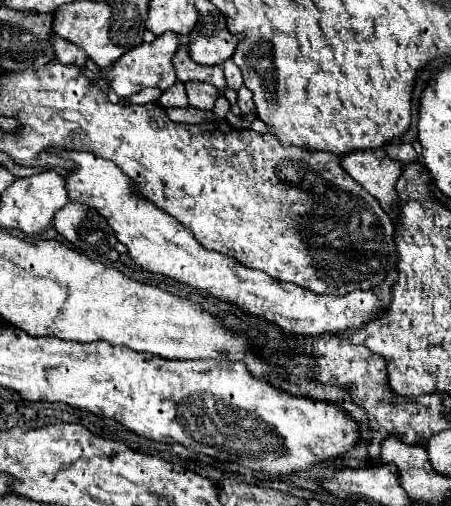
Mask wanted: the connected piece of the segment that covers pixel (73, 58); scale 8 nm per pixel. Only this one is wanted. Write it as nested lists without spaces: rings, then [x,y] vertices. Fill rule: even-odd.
[[[52,34],[50,36],[50,44],[54,44],[54,52],[56,52],[56,60],[60,60],[62,64],[78,64],[84,66],[86,62],[86,52],[82,52],[78,46],[70,44],[68,40],[62,40],[60,36]]]

